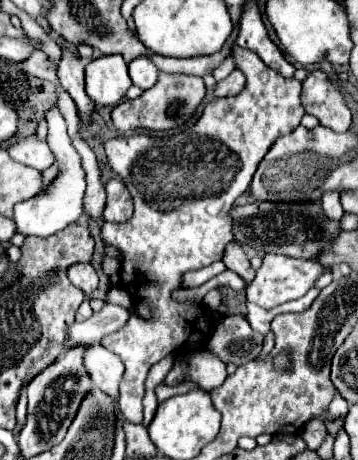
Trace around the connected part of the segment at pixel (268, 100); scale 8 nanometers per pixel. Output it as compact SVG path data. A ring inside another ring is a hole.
M233 46L233 58L237 60L237 68L243 74L247 74L245 90L233 98L217 98L205 104L203 114L193 126L193 130L171 138L135 134L135 136L123 136L123 138L113 138L105 142L105 152L111 168L123 178L125 186L133 196L135 214L131 220L123 224L105 224L105 232L101 232L101 238L105 246L119 250L123 256L121 270L119 270L121 286L129 292L135 292L131 296L135 296L137 302L145 302L151 308L151 318L141 318L137 312L131 312L127 324L121 330L101 340L101 346L117 354L125 364L125 374L119 386L119 408L121 408L121 416L135 424L141 424L143 420L141 400L143 400L145 378L149 374L149 368L155 362L163 360L165 356L171 356L171 354L175 354L177 358L183 356L187 360L187 372L183 382L193 382L203 390L215 390L227 378L227 364L219 360L207 346L207 336L211 334L211 328L213 328L211 312L205 306L199 306L189 300L175 302L171 300L171 292L183 288L185 272L199 270L203 266L209 266L221 260L227 242L233 240L231 218L229 218L229 210L233 202L249 188L257 166L263 160L263 156L269 152L271 144L279 136L287 136L291 130L295 130L305 114L299 100L301 82L297 78L283 80L273 68L267 68L267 64L263 64L263 60L259 60L255 52L249 52L239 46Z

